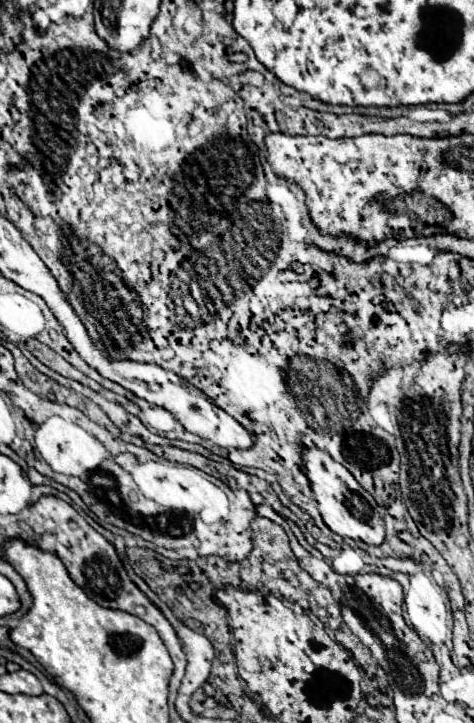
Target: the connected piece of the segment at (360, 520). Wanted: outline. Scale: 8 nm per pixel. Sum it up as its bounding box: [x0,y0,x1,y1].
[302,447,386,545]

